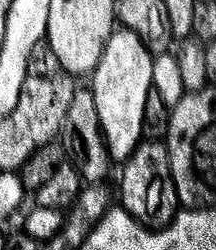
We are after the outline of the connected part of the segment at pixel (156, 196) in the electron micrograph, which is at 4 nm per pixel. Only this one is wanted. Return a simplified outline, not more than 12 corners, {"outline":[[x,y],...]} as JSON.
{"outline":[[168,143],[123,164],[120,207],[150,230],[179,211]]}

